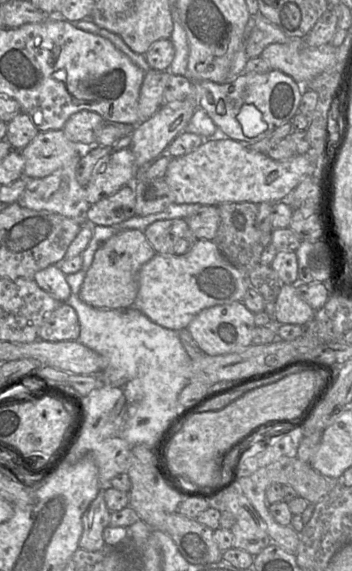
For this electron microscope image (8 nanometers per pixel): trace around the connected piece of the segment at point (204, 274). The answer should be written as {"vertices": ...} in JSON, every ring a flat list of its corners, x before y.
{"vertices":[[198,240,193,248,180,256,155,254,139,271,139,289,133,306,154,323,179,331,187,328,191,320,203,309,215,305,241,301,248,287,251,286,246,273,234,267,220,252,212,240]]}

